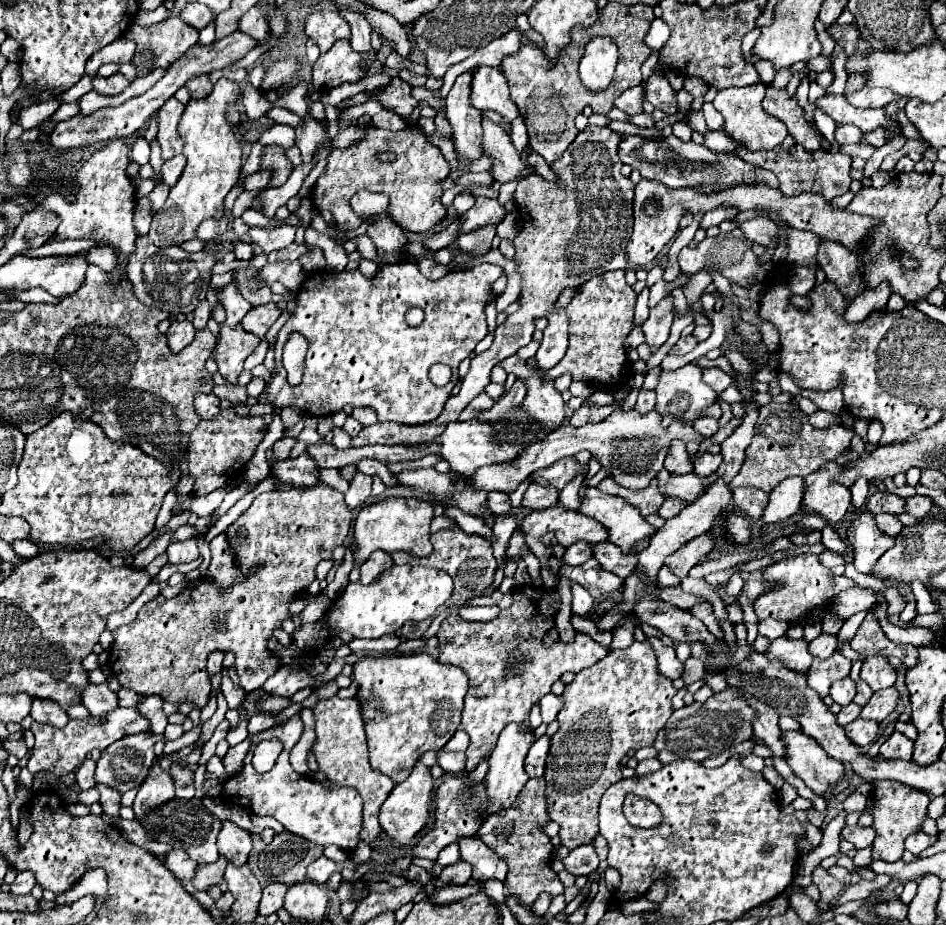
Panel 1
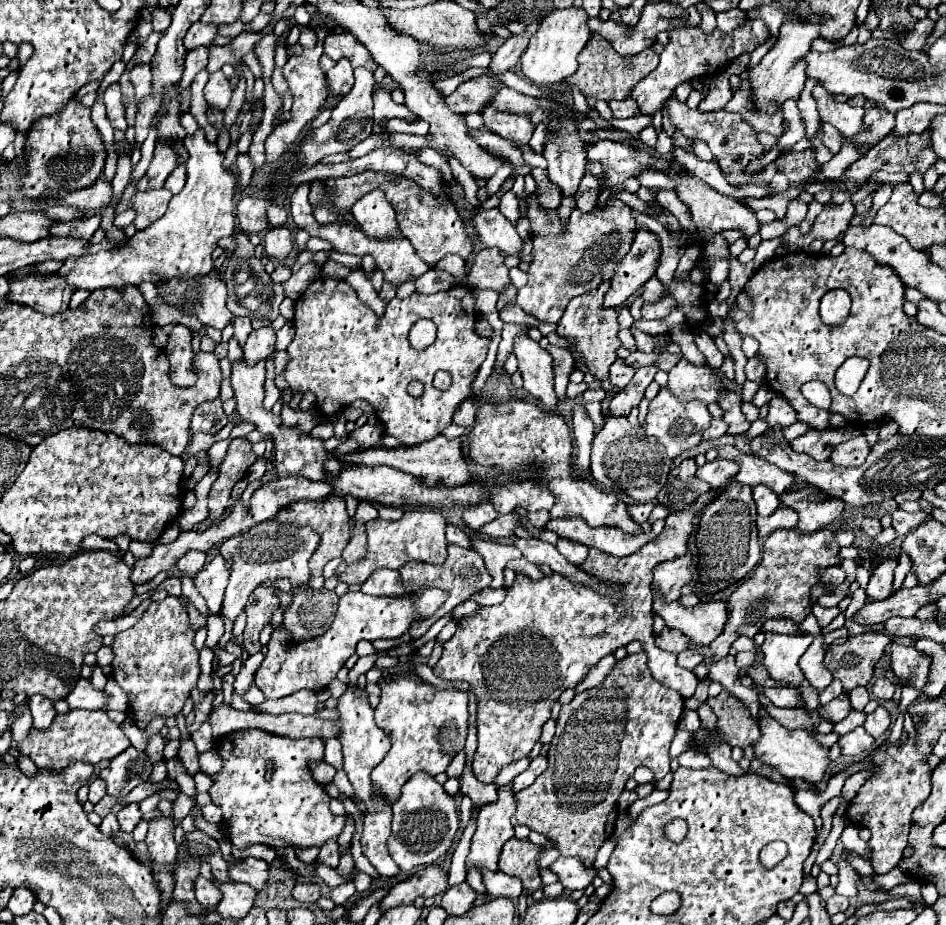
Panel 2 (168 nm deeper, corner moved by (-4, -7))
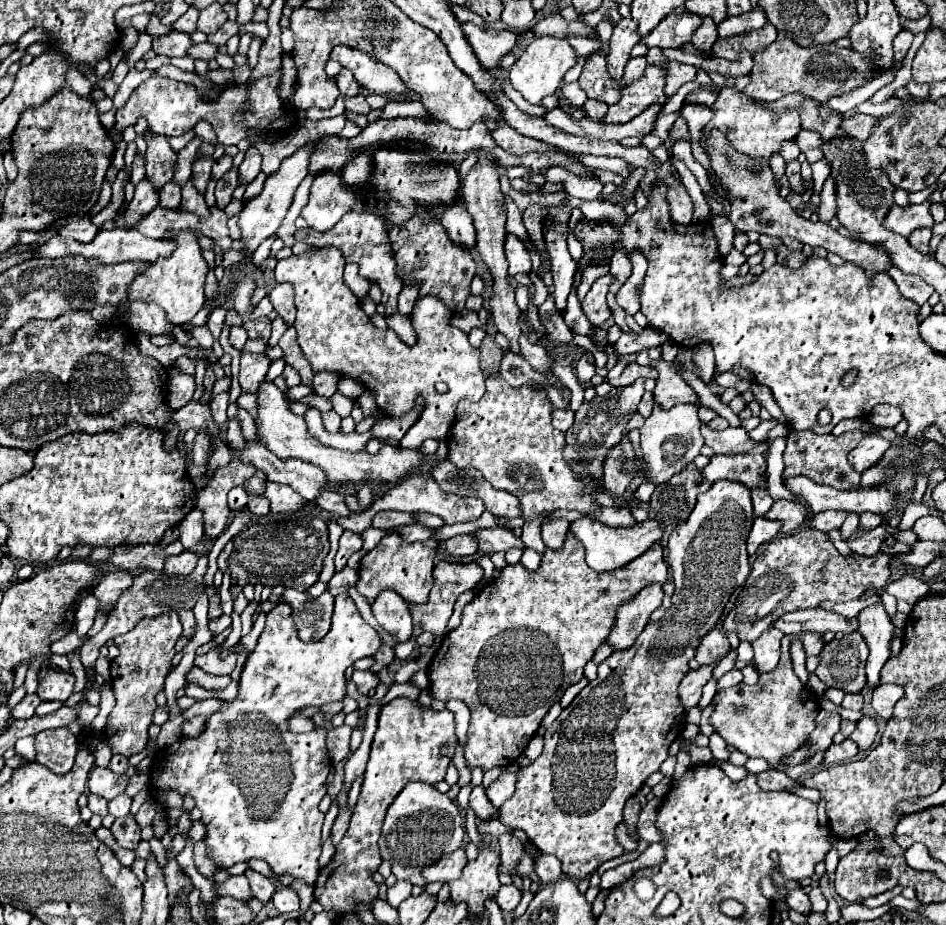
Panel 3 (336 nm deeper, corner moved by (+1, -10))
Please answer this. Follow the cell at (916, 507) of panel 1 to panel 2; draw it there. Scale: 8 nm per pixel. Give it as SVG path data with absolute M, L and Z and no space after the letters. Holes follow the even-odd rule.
M895 511L893 513L893 527L897 531L899 537L905 537L911 529L919 527L923 521L927 521L927 513L925 511L915 511L915 513L907 513L907 511Z

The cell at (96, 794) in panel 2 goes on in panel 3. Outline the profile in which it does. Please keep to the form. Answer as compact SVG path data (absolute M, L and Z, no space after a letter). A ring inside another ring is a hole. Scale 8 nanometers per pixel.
M88 794L88 808L94 814L102 816L102 818L108 814L108 802L104 798L100 798L100 796L94 796L94 794Z

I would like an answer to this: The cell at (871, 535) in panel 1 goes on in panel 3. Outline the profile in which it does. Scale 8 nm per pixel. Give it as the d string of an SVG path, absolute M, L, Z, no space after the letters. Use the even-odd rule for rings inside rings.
M874 604L858 614L860 628L858 632L866 640L870 648L870 656L866 662L868 686L876 688L880 684L880 670L890 658L890 640L894 634L894 626L882 604Z

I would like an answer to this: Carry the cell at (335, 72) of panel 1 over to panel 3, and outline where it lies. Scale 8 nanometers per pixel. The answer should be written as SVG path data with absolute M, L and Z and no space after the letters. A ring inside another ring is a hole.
M342 68L342 72L338 74L336 84L338 84L342 96L358 96L360 94L360 84L354 80L354 76L346 68Z

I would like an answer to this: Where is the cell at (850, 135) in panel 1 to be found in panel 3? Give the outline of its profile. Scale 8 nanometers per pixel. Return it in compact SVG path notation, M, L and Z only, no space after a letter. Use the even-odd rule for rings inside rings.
M800 130L798 138L796 138L796 144L800 146L800 152L806 154L806 160L810 164L814 164L814 162L818 162L818 160L824 158L824 154L820 150L822 138L816 132L812 132L812 130Z

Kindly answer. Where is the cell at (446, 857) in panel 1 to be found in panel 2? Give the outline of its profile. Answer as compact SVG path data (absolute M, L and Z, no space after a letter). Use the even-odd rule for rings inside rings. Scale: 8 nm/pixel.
M471 868L466 875L466 881L477 891L477 894L486 894L487 890L483 884L481 873L475 868Z

